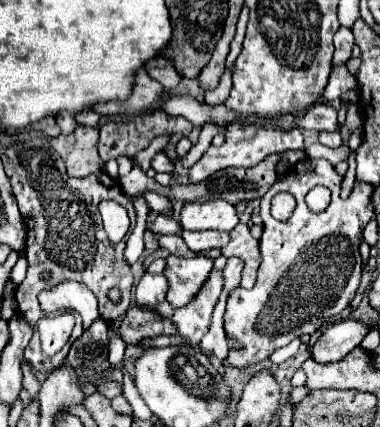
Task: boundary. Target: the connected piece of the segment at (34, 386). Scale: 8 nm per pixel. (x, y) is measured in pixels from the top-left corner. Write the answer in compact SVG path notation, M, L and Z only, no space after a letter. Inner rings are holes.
M25 359L21 362L21 370L23 374L23 388L28 391L32 400L39 401L38 393L41 388L41 383L32 374L31 367L26 363Z

